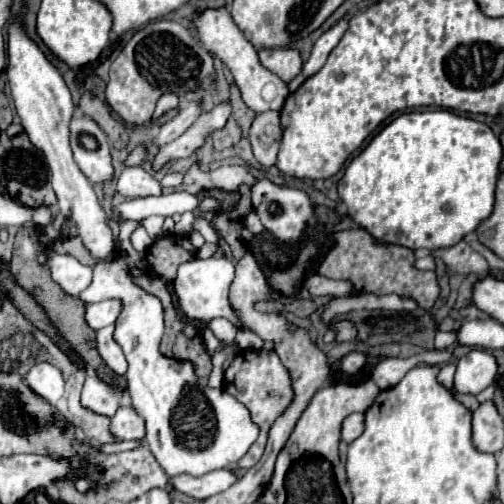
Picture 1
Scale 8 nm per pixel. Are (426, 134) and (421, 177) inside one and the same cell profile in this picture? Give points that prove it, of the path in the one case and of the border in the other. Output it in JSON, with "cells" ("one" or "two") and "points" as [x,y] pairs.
{"cells":"one","points":[[425,156]]}

